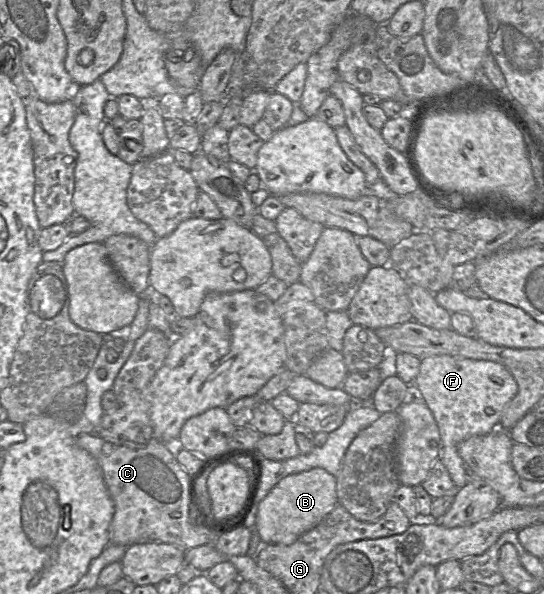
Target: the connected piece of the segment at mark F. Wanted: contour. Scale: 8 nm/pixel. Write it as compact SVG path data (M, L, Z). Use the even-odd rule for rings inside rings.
M433 355L421 359L412 389L415 397L428 406L438 425L442 463L456 487L465 486L468 483L465 462L457 446L471 436L485 435L499 427L505 406L518 391L516 380L504 365L495 361Z

